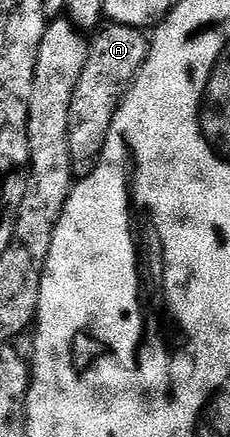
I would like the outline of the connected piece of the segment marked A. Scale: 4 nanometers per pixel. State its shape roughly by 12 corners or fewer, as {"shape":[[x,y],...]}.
{"shape":[[109,21],[88,38],[69,112],[78,178],[101,158],[150,38]]}

